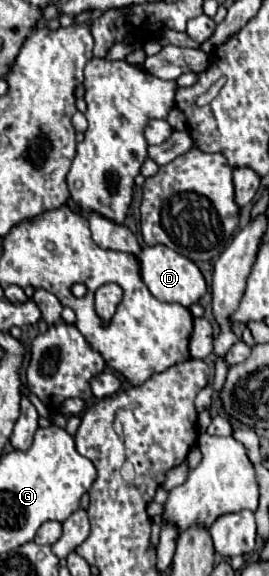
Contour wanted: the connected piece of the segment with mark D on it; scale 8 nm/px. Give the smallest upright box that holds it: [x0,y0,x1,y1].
[139,245,207,307]

